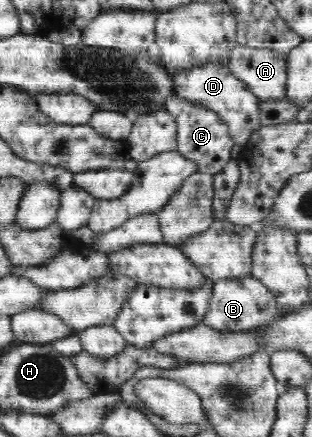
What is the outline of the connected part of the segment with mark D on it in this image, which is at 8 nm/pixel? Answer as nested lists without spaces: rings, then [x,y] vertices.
[[[205,64],[189,70],[167,72],[171,81],[175,83],[173,95],[185,98],[187,101],[197,102],[199,105],[215,111],[220,119],[229,127],[233,142],[242,145],[249,140],[249,136],[258,129],[260,98],[241,82],[227,65]]]

